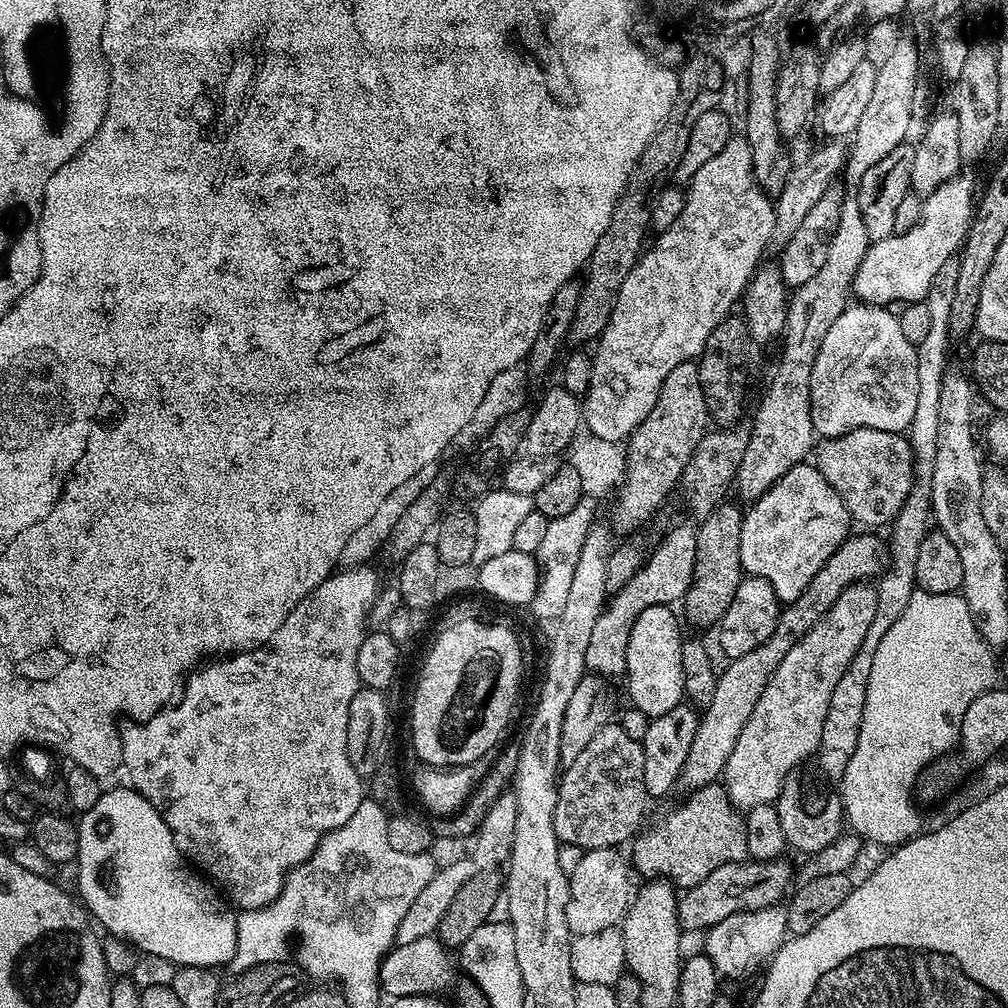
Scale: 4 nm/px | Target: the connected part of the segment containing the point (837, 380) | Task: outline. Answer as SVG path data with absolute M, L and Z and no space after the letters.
M853 303L830 326L818 358L814 358L814 374L810 374L810 414L812 431L817 437L841 436L852 428L873 428L903 433L911 425L918 405L918 354L917 345L911 344L902 334L900 317L884 306Z

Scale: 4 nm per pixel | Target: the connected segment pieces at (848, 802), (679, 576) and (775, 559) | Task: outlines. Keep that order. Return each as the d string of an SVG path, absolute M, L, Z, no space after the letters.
M916 590L906 605L906 610L902 611L902 616L894 622L890 630L883 635L881 642L878 644L878 650L874 653L874 664L870 671L869 684L866 688L865 712L862 714L861 730L858 734L857 748L854 750L853 757L850 758L849 765L843 776L838 781L838 795L844 806L844 815L846 824L855 835L859 836L861 841L872 844L892 844L888 846L899 846L905 840L912 839L913 836L919 836L922 832L920 828L921 809L907 804L906 794L911 788L906 782L912 781L914 775L914 766L919 766L922 758L927 756L936 756L936 751L940 748L948 748L952 745L952 736L954 735L954 722L962 726L963 712L968 709L970 702L973 702L983 692L990 691L997 687L996 681L996 660L993 649L978 634L978 626L968 609L968 603L964 601L963 595L960 594L930 594Z
M676 524L660 540L660 545L647 553L639 570L623 586L622 590L609 595L604 609L598 614L598 622L594 622L594 630L590 630L590 642L586 646L585 669L601 678L623 677L628 663L626 650L630 642L630 630L634 630L634 622L638 622L638 614L642 610L650 610L650 606L669 606L683 601L694 574L694 554L696 553L696 528L688 524Z
M805 462L794 466L786 474L782 474L782 478L778 478L778 482L774 482L774 486L770 486L770 490L766 490L766 494L751 501L749 508L752 509L744 512L742 522L744 572L770 582L770 586L774 586L774 594L780 599L781 605L792 604L794 598L798 598L798 594L802 594L802 590L806 590L810 578L814 578L814 574L818 574L818 570L822 570L822 566L828 561L830 554L834 554L834 550L838 550L840 543L848 539L850 517L846 506L842 502L842 498L838 498L834 486L830 486L830 482L826 482L826 478L822 478L815 463Z

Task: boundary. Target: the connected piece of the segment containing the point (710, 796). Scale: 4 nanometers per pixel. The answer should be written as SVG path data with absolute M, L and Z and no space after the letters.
M723 783L707 784L689 791L685 796L688 797L684 804L670 809L652 825L649 823L631 841L630 864L644 878L663 878L684 888L693 888L702 882L702 878L706 878L706 874L714 874L718 866L747 860L749 855L744 816L730 802Z

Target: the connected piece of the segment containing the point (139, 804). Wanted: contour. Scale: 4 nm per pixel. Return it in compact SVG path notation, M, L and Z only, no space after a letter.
M125 786L125 788L112 788L109 792L108 789L101 791L98 802L94 802L94 806L90 806L90 810L83 813L78 826L80 829L78 865L80 864L82 879L90 879L92 868L104 868L111 860L132 860L132 904L128 901L127 894L120 892L119 886L114 881L108 880L104 888L92 888L88 892L89 898L96 900L96 905L92 908L94 915L104 915L108 920L120 916L121 922L128 925L118 925L116 928L118 935L125 936L134 947L140 948L136 950L141 953L152 952L177 966L202 966L216 970L219 969L219 964L231 963L236 953L237 913L228 912L229 905L221 899L217 889L201 879L189 867L174 842L174 834L170 834L170 826L166 826L166 822L160 817L160 812L151 807L135 788Z

